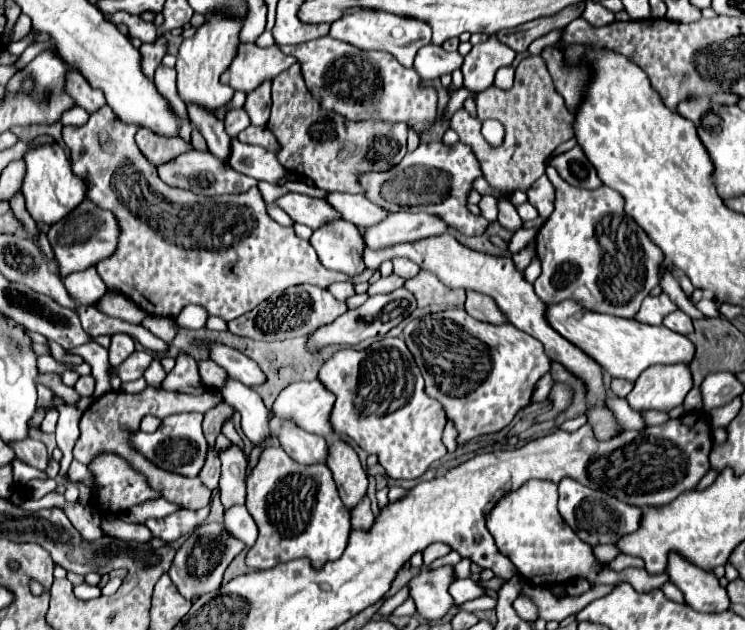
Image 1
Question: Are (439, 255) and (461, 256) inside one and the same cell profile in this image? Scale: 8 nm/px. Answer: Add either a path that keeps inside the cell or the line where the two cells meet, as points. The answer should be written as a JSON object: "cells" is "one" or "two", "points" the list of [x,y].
{"cells":"one","points":[[450,258]]}

